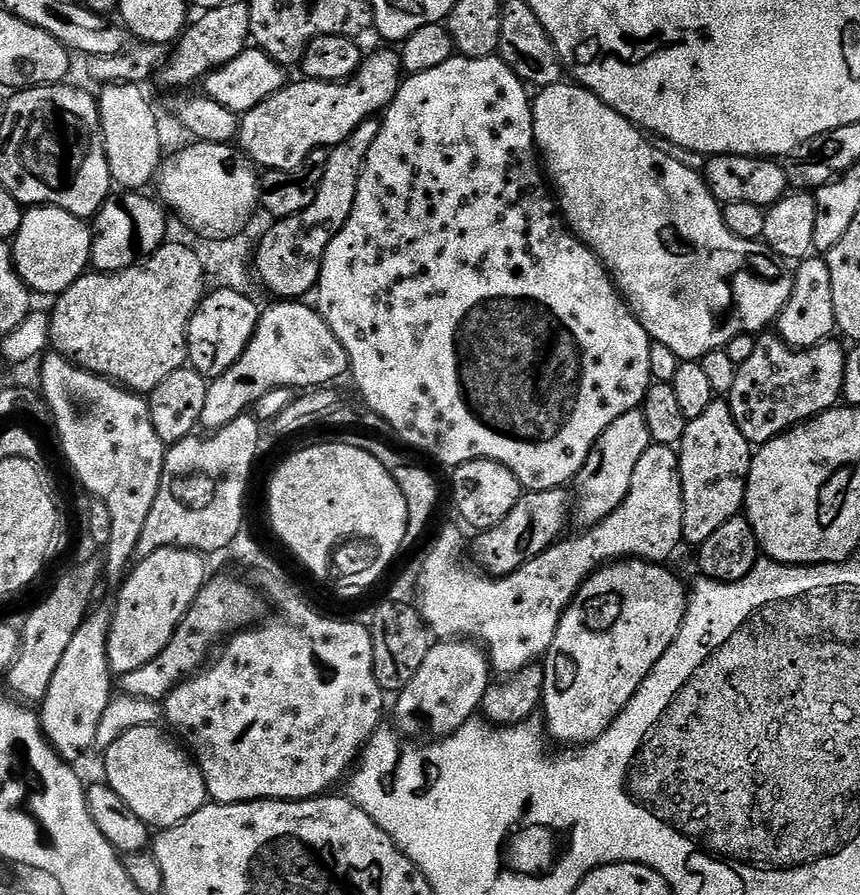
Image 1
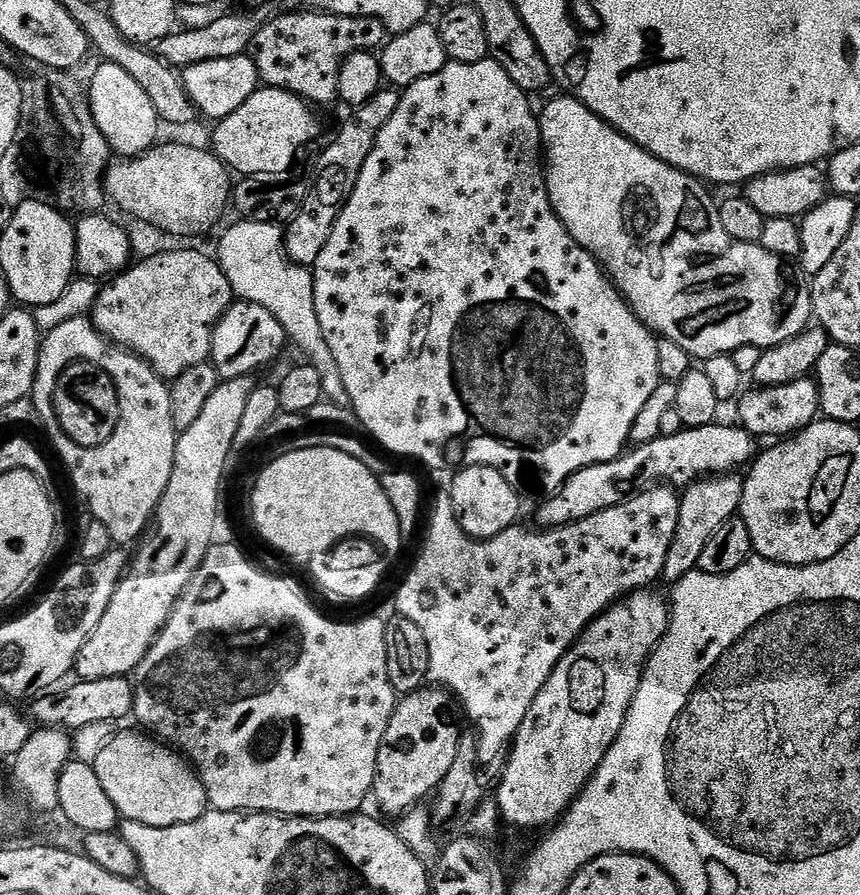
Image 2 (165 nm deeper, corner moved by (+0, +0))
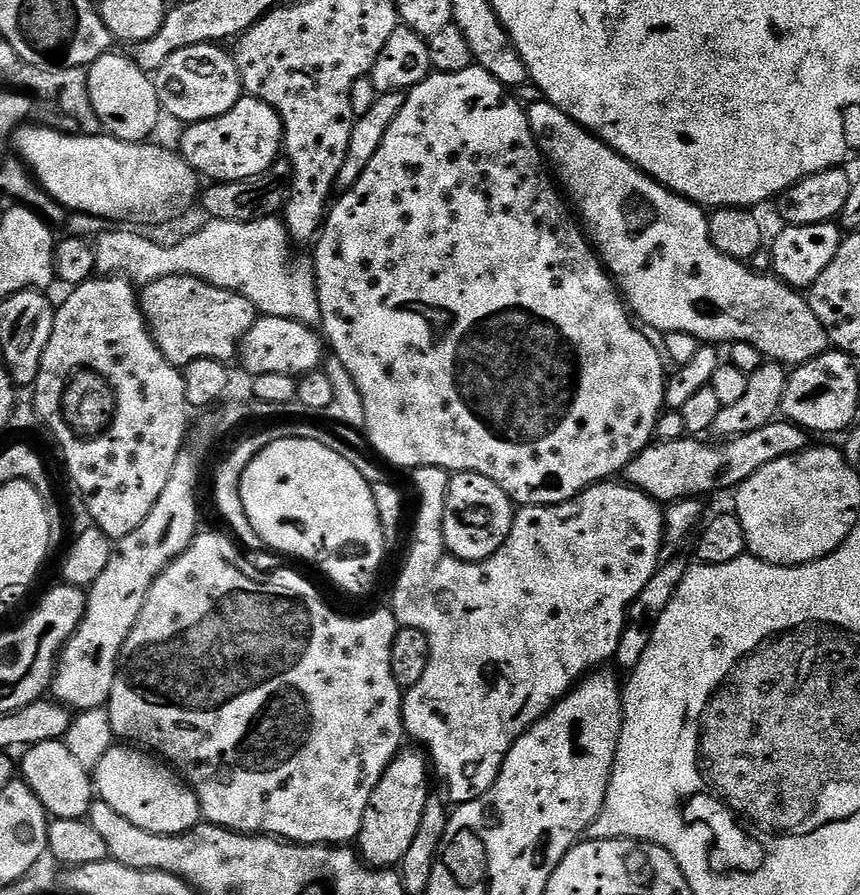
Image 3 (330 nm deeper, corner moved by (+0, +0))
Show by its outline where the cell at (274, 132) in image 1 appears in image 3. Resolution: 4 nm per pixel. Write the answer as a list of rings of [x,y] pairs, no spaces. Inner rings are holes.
[[[244,94],[226,114],[222,114],[218,118],[200,120],[197,124],[187,125],[182,134],[182,142],[178,151],[184,157],[184,161],[205,181],[225,184],[271,173],[273,171],[272,163],[278,158],[281,159],[283,147],[284,127],[278,114],[266,102]]]

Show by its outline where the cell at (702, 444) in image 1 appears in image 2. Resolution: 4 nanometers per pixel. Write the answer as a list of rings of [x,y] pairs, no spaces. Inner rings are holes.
[[[736,474],[709,476],[683,489],[680,496],[678,530],[670,546],[670,554],[666,554],[662,573],[665,581],[668,579],[669,582],[675,582],[686,574],[697,571],[696,563],[698,558],[702,558],[702,549],[706,546],[707,540],[718,531],[718,526],[722,526],[722,522],[739,513],[743,493],[744,481]]]

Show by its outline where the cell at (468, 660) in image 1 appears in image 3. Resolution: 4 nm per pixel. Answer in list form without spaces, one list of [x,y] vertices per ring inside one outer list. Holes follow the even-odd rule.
[[[401,747],[390,766],[382,774],[374,794],[370,794],[370,806],[362,818],[362,830],[358,837],[358,855],[370,868],[395,869],[403,864],[406,850],[414,843],[418,826],[422,822],[422,810],[430,795],[430,761],[419,747]]]

